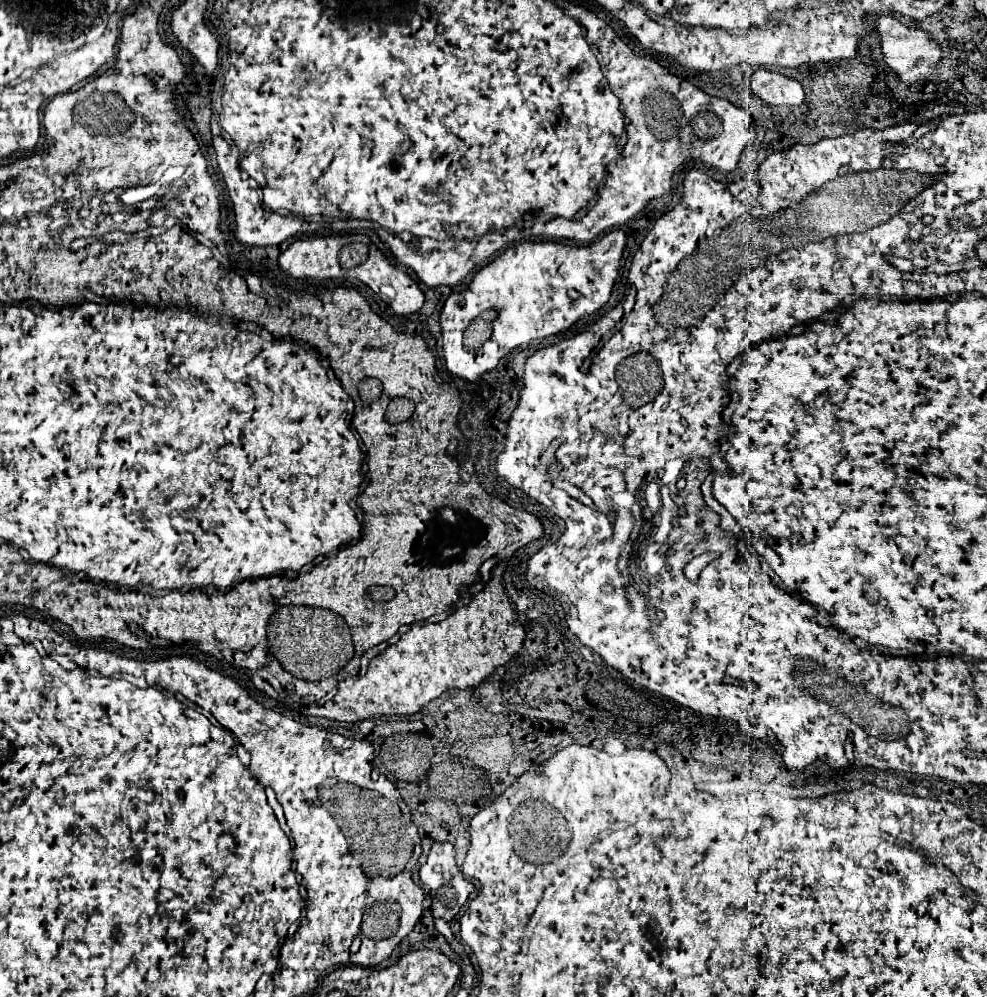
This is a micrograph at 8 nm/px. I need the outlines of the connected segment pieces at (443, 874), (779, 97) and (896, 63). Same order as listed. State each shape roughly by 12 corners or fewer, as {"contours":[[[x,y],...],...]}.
{"contours":[[[435,842],[419,868],[431,892],[437,930],[465,962],[463,980],[475,970],[449,922],[473,884],[459,872],[449,842]],[[755,70],[753,94],[771,106],[795,108],[805,100],[797,80]],[[881,16],[885,64],[903,84],[937,76],[941,48],[919,28]]]}

